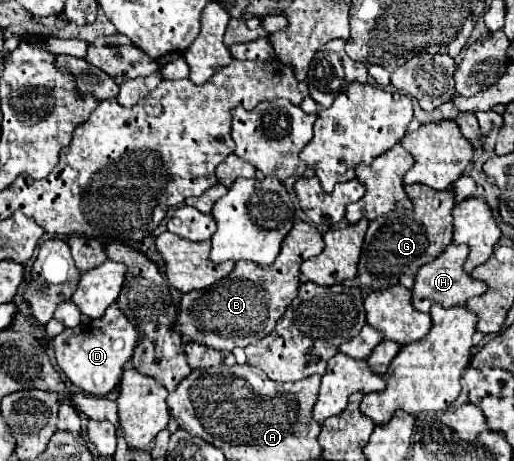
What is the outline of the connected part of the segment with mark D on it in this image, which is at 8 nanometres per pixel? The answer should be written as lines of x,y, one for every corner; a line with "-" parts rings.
111,303
103,317
97,321
85,321
79,327
63,329
61,335
53,339
57,365
65,371
65,375
71,379
73,385
77,385
87,395
107,395
113,391
119,381
125,363
131,361
135,347
143,341
143,331
133,325
117,307
117,303

